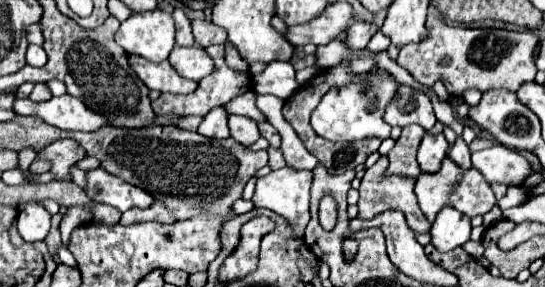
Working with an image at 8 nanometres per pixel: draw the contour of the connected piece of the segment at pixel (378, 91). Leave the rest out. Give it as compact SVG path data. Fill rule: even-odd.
M377 70L357 74L357 78L359 80L353 80L343 88L331 88L313 110L311 126L319 136L335 142L355 142L371 136L385 140L391 136L391 126L383 120L383 108L387 108L387 104L395 98L395 88L399 88L399 82L393 76L383 78ZM363 84L367 84L367 88L363 88ZM373 104L375 110L371 110Z

